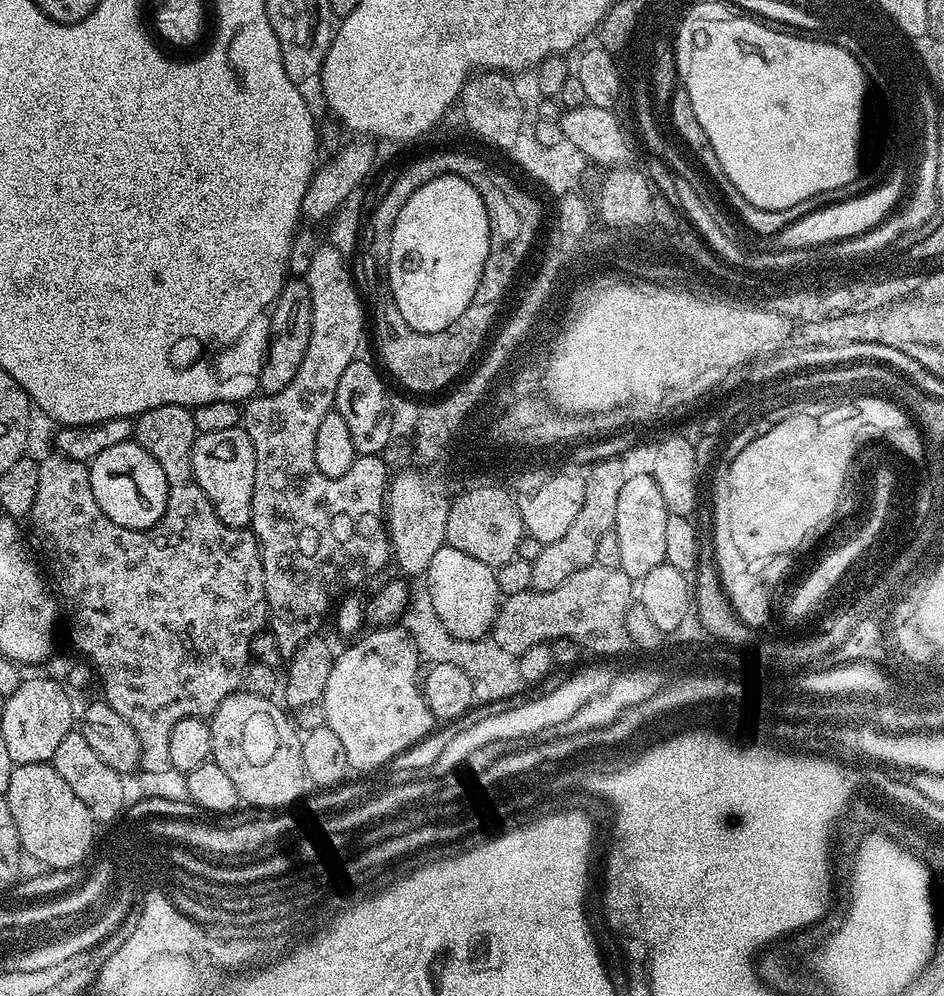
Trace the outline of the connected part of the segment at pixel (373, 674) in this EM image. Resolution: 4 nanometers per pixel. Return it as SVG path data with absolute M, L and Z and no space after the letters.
M373 627L371 631L369 636L361 635L357 644L350 645L341 656L339 653L333 659L322 701L323 723L334 730L334 734L338 734L342 747L346 750L349 765L353 769L361 768L364 772L378 767L379 764L387 765L400 752L406 751L429 734L428 712L425 712L424 704L420 703L416 694L415 652L412 644L402 632L377 627Z

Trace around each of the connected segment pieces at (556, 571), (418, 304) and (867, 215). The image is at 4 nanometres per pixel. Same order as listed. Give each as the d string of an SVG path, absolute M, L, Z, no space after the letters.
M612 459L599 460L583 473L586 482L586 494L582 498L582 510L574 517L574 522L566 529L566 534L558 538L558 542L544 545L542 554L532 560L532 588L537 592L554 590L570 578L570 574L578 574L578 570L588 568L596 563L598 538L602 534L613 531L618 514L618 490L626 482L629 474L621 474L619 465Z
M439 176L410 194L392 227L386 271L387 291L411 328L419 332L441 332L467 309L482 278L482 266L486 262L489 246L490 226L486 218L486 206L478 190L474 190L466 178Z
M898 175L893 179L886 177L882 186L868 189L854 199L830 204L821 211L814 211L805 218L800 218L797 222L791 223L790 226L784 227L779 234L772 238L773 249L775 251L804 249L860 236L880 224L889 213L895 211L905 192L904 182Z

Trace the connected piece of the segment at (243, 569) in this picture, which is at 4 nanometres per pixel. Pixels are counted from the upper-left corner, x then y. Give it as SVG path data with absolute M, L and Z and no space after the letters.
M167 404L166 406L154 406L154 410L146 410L135 417L134 439L136 443L142 445L162 466L162 474L166 474L168 483L168 505L164 511L164 516L152 528L146 530L130 530L110 522L106 514L95 502L90 502L88 490L88 464L83 464L77 460L71 460L59 454L43 457L40 460L38 470L38 495L34 498L34 510L30 517L32 532L36 535L36 540L40 543L39 555L44 555L43 563L48 563L47 571L50 573L51 583L58 593L59 603L62 605L62 612L68 615L68 632L72 635L72 644L81 652L83 659L94 669L98 677L98 684L104 687L103 699L108 701L108 705L126 722L130 722L130 730L138 736L140 751L144 753L142 757L142 768L147 773L159 774L166 768L168 758L168 747L170 746L170 730L174 730L175 723L182 718L191 716L211 717L213 712L218 710L218 706L230 694L241 691L244 682L244 669L250 663L252 656L252 639L259 632L265 631L268 623L268 603L266 602L266 582L262 574L262 562L260 561L260 544L252 535L248 528L231 528L226 526L218 518L214 506L206 498L202 486L194 479L192 469L192 447L197 438L197 430L194 426L192 408L182 404Z

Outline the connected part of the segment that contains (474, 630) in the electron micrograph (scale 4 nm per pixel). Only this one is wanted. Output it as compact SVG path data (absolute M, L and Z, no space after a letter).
M445 546L430 561L426 583L434 614L449 636L455 639L482 640L491 633L502 599L493 568L478 562L478 558L470 558L470 554L462 554L462 550Z

